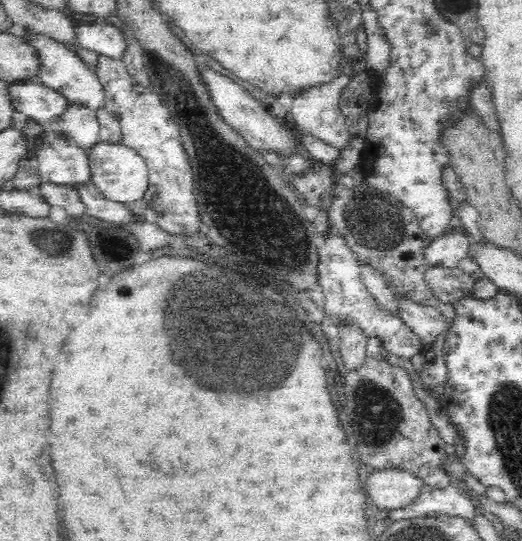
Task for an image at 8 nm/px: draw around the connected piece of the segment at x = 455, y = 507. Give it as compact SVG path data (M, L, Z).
M424 479L418 497L406 507L388 511L389 519L414 519L426 515L458 515L469 521L474 519L478 511L473 495L467 490L461 490L454 485L444 489L430 486Z

